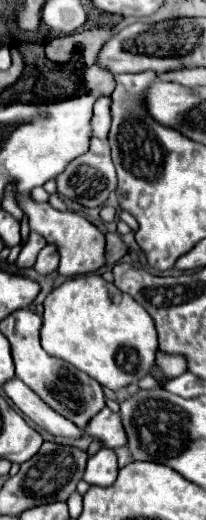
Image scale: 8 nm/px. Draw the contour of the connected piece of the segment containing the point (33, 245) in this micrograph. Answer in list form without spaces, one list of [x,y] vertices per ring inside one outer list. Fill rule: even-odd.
[[[30,232],[30,240],[24,244],[24,248],[20,250],[18,254],[18,260],[16,260],[16,266],[18,268],[32,268],[34,262],[36,262],[36,256],[38,252],[46,246],[46,240],[40,238],[36,232]]]

